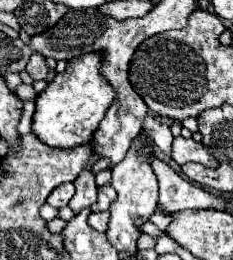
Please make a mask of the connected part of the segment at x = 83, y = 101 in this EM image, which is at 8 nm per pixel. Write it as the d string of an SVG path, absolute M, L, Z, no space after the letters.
M86 53L68 61L66 71L56 73L48 87L36 99L36 113L32 121L32 131L38 139L50 147L74 147L86 145L94 131L98 129L100 119L116 99L116 91L106 83L102 75L102 53Z

